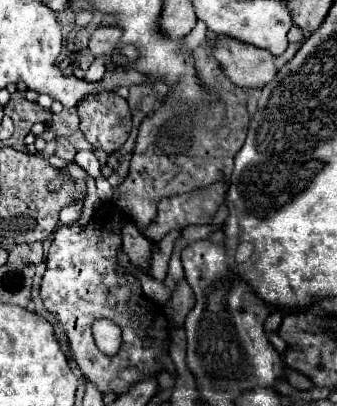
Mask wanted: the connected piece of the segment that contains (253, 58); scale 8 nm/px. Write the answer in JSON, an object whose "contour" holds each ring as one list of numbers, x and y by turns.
{"contour":[[219,36,217,44,219,46,215,48,213,56,219,60,225,76,233,84,249,90,261,90,275,78,277,68,273,64,271,52,223,36]]}

